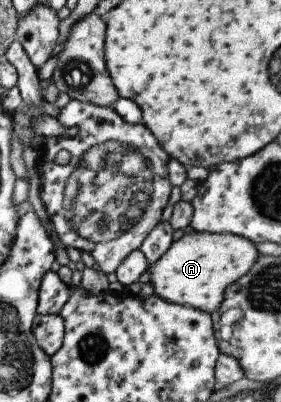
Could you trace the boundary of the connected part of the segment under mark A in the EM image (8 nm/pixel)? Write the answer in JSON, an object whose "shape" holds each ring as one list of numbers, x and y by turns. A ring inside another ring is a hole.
{"shape":[[192,231,172,241,164,254,149,265,148,283,162,300,210,314,222,302,225,288,245,275,258,256,254,244,241,236]]}

